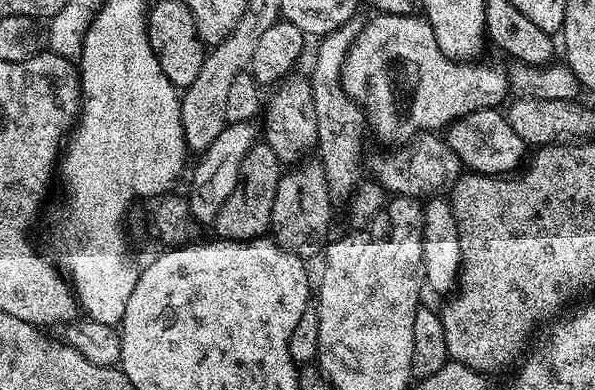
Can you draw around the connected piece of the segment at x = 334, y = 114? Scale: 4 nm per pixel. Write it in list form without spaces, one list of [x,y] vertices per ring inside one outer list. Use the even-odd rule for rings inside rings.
[[[359,19],[347,20],[338,30],[334,30],[329,36],[319,41],[320,46],[314,50],[314,59],[310,65],[310,79],[312,81],[312,93],[314,94],[314,114],[318,114],[318,138],[316,139],[315,151],[320,152],[318,163],[324,168],[324,177],[328,183],[328,189],[333,201],[344,202],[351,196],[352,191],[362,183],[360,176],[360,154],[364,150],[364,132],[366,136],[366,117],[364,109],[357,101],[348,95],[344,85],[340,83],[342,66],[350,46],[358,39],[362,31]]]

